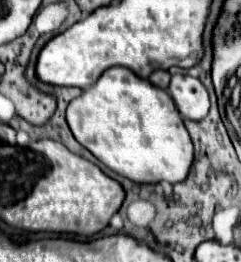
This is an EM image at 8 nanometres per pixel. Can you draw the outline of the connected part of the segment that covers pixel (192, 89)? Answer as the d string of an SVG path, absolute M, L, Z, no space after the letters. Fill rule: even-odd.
M172 75L166 91L174 99L184 119L200 121L208 115L208 109L210 109L208 91L200 83L200 79L190 77L190 75Z

